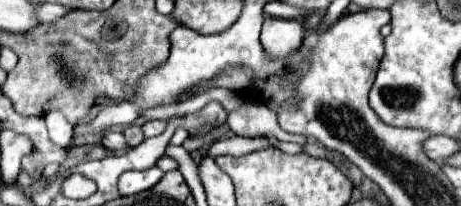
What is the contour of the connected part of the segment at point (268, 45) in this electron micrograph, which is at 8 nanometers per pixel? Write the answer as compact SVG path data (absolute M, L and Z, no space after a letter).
M265 18L261 30L261 44L271 58L285 58L301 46L303 26L297 20Z

